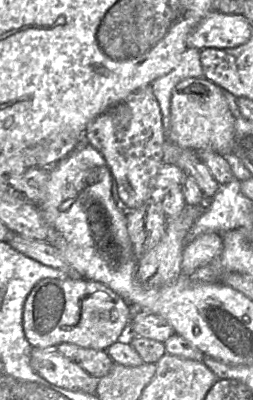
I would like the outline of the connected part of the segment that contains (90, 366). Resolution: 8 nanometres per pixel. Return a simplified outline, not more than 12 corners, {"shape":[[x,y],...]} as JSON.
{"shape":[[61,343],[56,350],[97,380],[114,364],[106,350]]}

